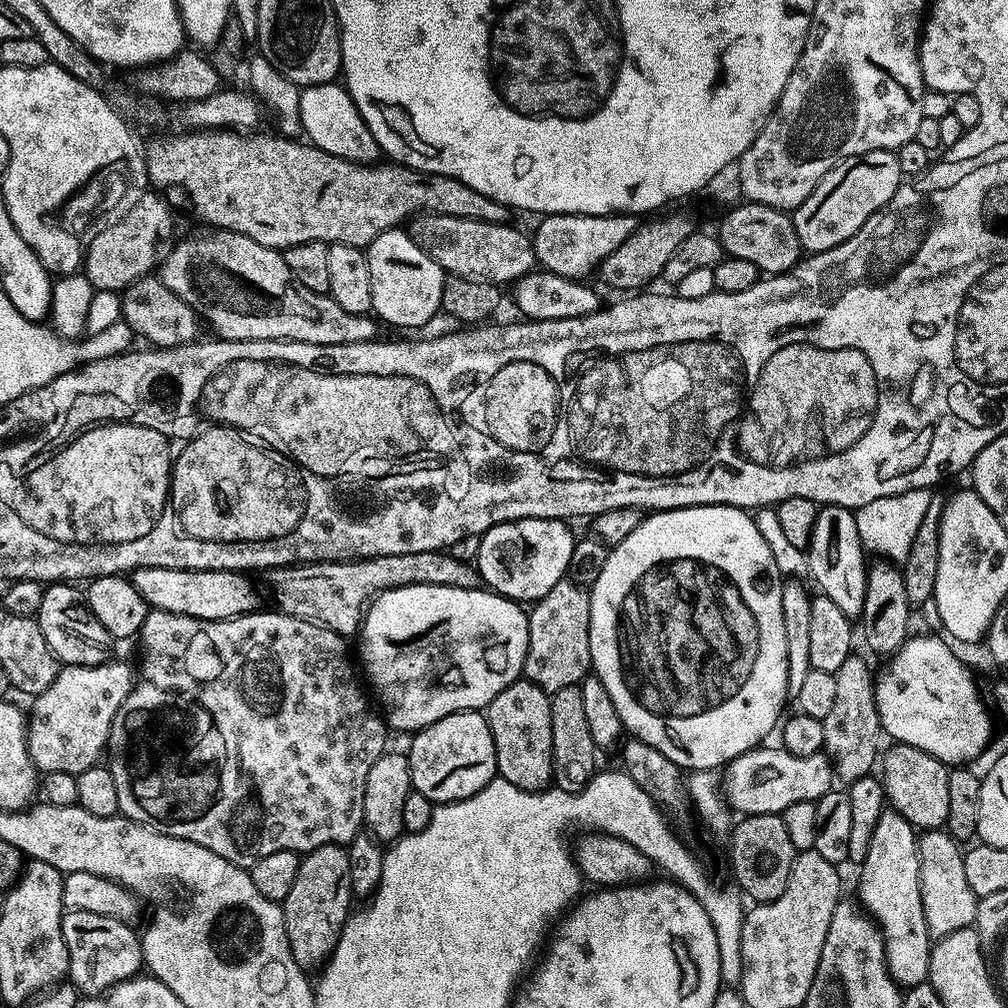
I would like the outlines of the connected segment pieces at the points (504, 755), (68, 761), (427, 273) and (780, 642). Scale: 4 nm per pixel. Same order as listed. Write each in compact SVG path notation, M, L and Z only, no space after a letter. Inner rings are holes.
M523 678L515 680L486 709L490 734L494 738L494 754L499 779L510 782L527 792L543 792L553 783L552 743L550 742L549 693L534 682Z
M117 658L109 659L107 662L99 664L98 666L78 666L77 664L66 664L60 669L60 673L54 678L54 682L50 682L50 686L46 686L46 690L42 690L42 694L38 694L31 701L32 712L27 713L28 717L28 753L30 758L34 762L34 766L41 773L53 772L58 770L61 774L70 774L71 776L78 775L82 770L90 770L91 768L97 767L100 755L104 752L104 747L109 747L110 737L114 731L114 725L112 723L118 720L120 716L120 707L122 702L126 702L126 698L130 694L132 685L134 683L134 668L127 664L124 660L116 660Z
M391 228L366 249L370 262L370 294L372 312L381 321L396 328L420 328L435 318L441 311L442 286L446 279L444 269L413 242L407 231Z
M696 504L692 508L670 508L667 510L656 510L651 514L645 515L640 521L640 525L634 530L634 534L629 534L626 542L615 545L609 551L606 558L606 566L598 574L598 578L590 586L590 654L592 655L591 671L606 686L606 691L610 693L610 699L614 701L614 707L618 709L618 718L622 718L625 729L635 739L646 742L654 746L654 750L662 750L670 762L674 762L681 770L695 770L697 772L706 772L709 770L720 770L738 758L746 754L752 748L759 748L765 743L768 735L777 731L781 723L782 715L780 711L784 708L784 700L789 699L788 679L786 678L786 626L782 622L782 577L778 566L774 562L774 554L770 554L770 546L766 546L766 541L762 539L762 534L758 534L758 526L755 519L743 508L731 508L725 504Z

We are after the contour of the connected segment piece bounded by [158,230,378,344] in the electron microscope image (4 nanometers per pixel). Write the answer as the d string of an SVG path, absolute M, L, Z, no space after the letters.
M204 230L201 236L188 236L185 240L180 240L168 252L168 257L161 259L158 264L158 278L166 286L166 290L174 290L174 294L178 294L178 298L182 298L182 302L186 302L186 306L190 306L200 317L205 325L208 324L213 328L215 335L221 340L293 340L294 342L306 342L307 344L361 344L362 342L370 342L377 339L376 332L377 321L371 315L363 316L362 314L350 314L346 310L342 310L342 306L338 306L338 302L334 302L334 298L322 292L315 292L306 286L302 286L302 282L298 282L292 276L290 266L286 266L283 251L275 248L267 248L258 242L254 242L254 238L246 238L237 232L225 232L223 230Z

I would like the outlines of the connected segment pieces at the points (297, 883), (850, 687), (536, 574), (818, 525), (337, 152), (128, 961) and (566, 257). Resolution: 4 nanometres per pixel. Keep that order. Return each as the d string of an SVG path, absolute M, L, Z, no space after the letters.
M327 844L303 853L298 874L294 877L294 886L290 886L290 894L286 894L282 901L290 950L300 968L315 969L327 961L344 929L344 923L348 921L352 903L354 897L347 847L343 844Z
M853 654L842 662L842 666L838 666L834 682L838 687L830 714L826 714L824 719L824 752L832 761L835 779L844 780L845 785L850 785L858 778L869 775L875 764L877 767L878 753L881 751L882 729L876 705L874 672L868 669L867 662L859 654Z
M522 518L511 520L505 524L496 524L480 537L478 554L474 561L474 567L480 574L481 581L491 591L504 596L507 600L517 602L535 602L541 600L550 589L558 586L558 582L568 576L568 567L572 565L572 546L574 535L568 529L569 525L562 520L550 518Z
M837 504L823 505L816 513L814 528L810 534L810 542L806 549L806 568L816 579L821 593L830 598L830 602L838 605L838 610L849 618L856 618L864 611L866 598L866 582L868 568L864 564L866 549L860 543L856 514L851 508L843 508Z
M343 83L315 84L301 91L301 126L307 143L338 158L365 166L375 165L381 159L378 142L374 142L370 126L366 126L358 106L354 106L354 98L350 98Z
M65 911L62 934L66 938L68 951L68 976L75 984L77 993L99 996L144 968L140 937L137 929L132 927L131 923L115 920L113 916Z
M562 212L559 214L548 214L537 226L532 236L532 245L536 251L537 265L545 272L562 274L571 280L588 278L588 275L599 269L601 262L634 230L638 227L638 220L632 214L613 214L610 216L583 216L577 212Z

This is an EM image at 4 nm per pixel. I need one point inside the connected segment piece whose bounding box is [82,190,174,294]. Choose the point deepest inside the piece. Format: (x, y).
(123, 253)

